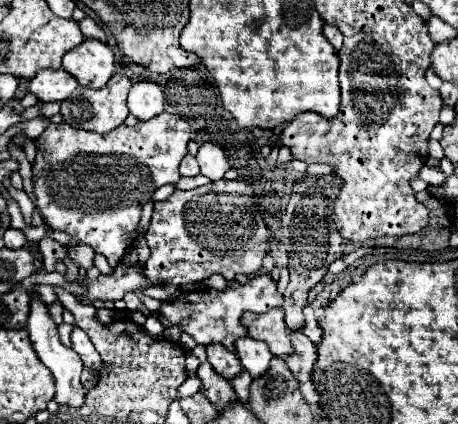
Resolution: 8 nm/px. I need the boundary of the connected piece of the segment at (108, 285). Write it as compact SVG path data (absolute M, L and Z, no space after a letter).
M137 262L131 266L119 264L111 276L99 276L97 280L83 280L89 290L85 298L89 300L119 300L125 292L139 292L145 294L149 286L155 286L145 276L143 266Z

